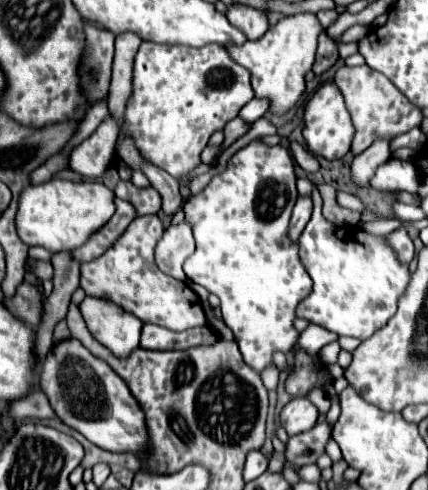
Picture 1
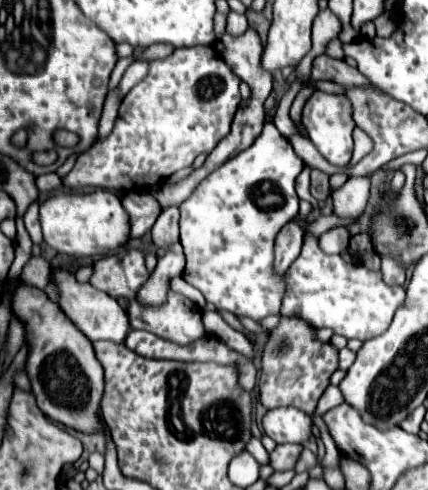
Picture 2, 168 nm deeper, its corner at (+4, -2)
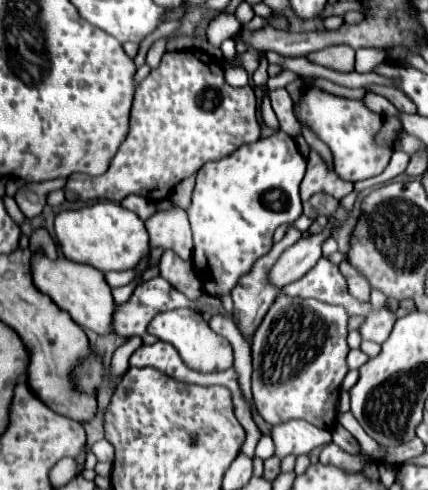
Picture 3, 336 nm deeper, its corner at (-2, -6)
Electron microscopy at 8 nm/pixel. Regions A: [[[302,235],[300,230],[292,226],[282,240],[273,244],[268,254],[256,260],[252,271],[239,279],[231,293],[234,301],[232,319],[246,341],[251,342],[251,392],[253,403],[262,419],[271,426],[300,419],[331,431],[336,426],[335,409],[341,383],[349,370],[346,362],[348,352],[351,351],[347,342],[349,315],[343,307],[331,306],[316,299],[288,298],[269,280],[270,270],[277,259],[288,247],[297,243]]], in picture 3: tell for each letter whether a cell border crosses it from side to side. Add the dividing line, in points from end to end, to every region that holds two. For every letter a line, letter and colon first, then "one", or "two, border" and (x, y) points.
A: two, border (280, 293), (255, 329), (250, 338), (251, 341)

